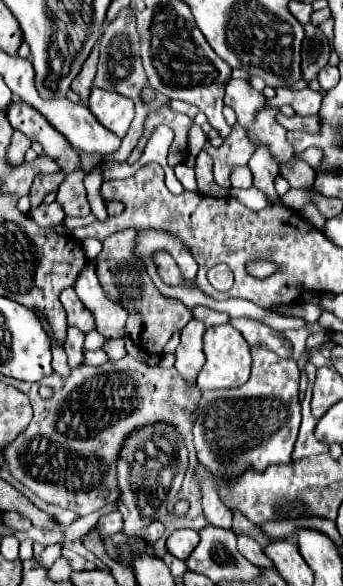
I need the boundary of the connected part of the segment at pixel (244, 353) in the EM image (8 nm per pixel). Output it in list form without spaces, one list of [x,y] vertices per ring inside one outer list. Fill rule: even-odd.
[[[220,324],[220,326],[210,326],[206,328],[204,334],[204,354],[206,354],[206,364],[198,374],[198,388],[204,390],[216,390],[216,388],[236,388],[250,378],[250,366],[252,366],[252,356],[250,348],[244,342],[244,336],[232,328],[230,324]]]

